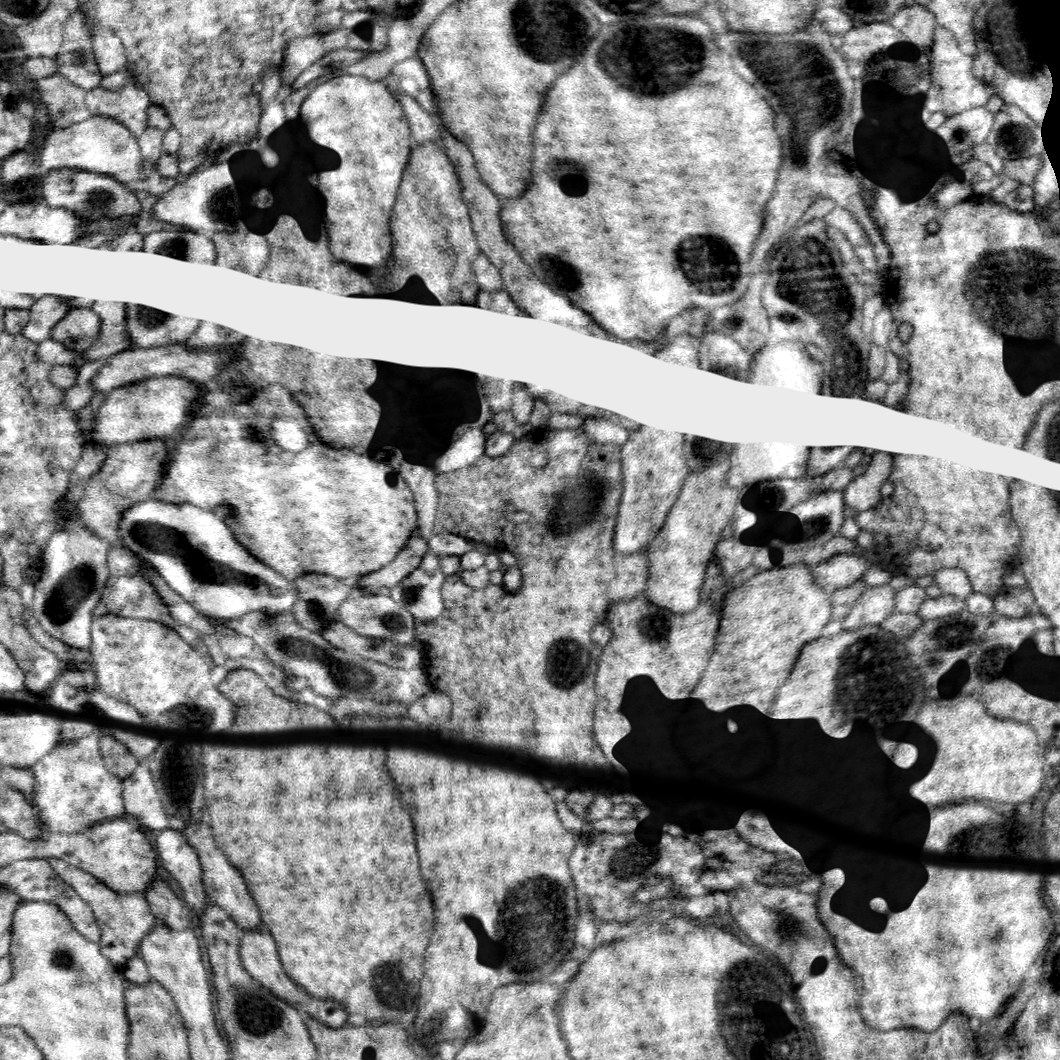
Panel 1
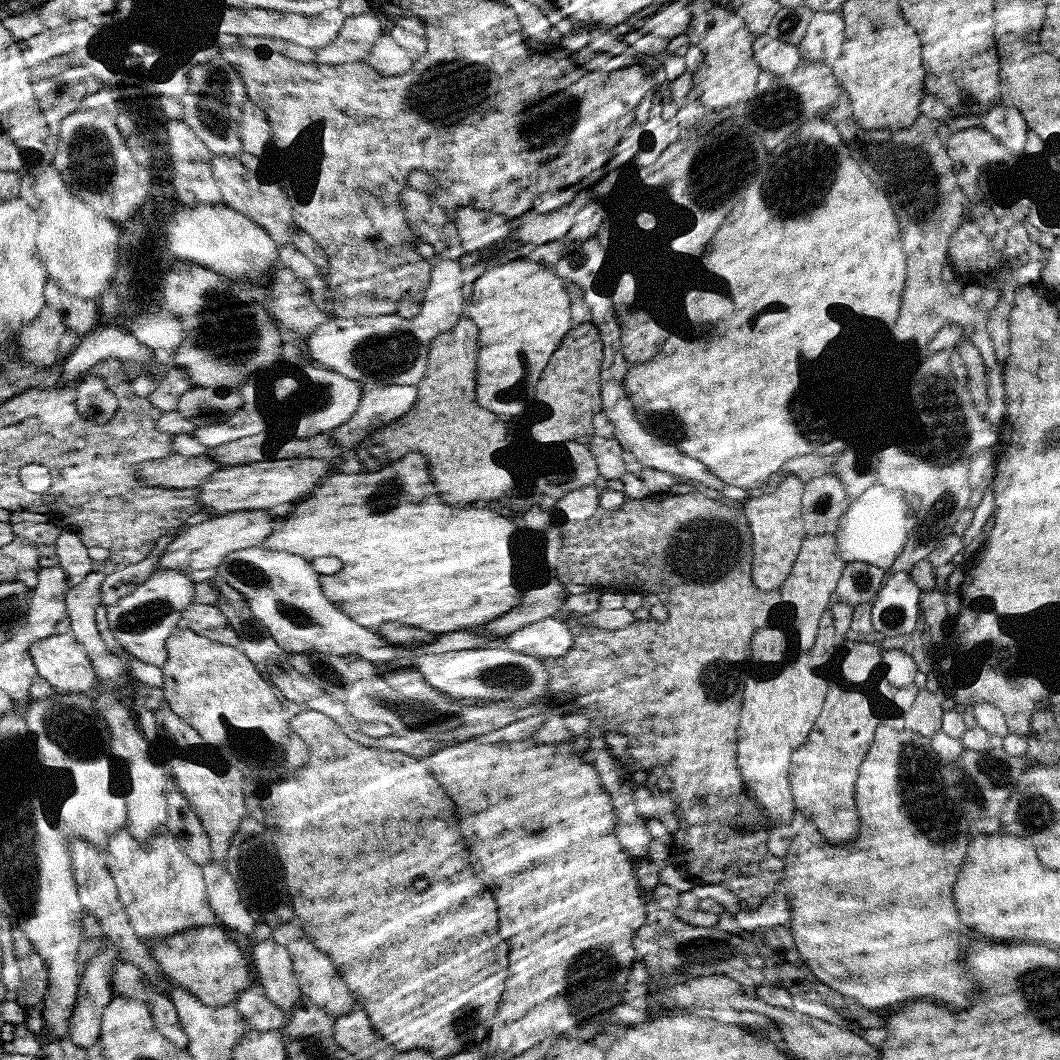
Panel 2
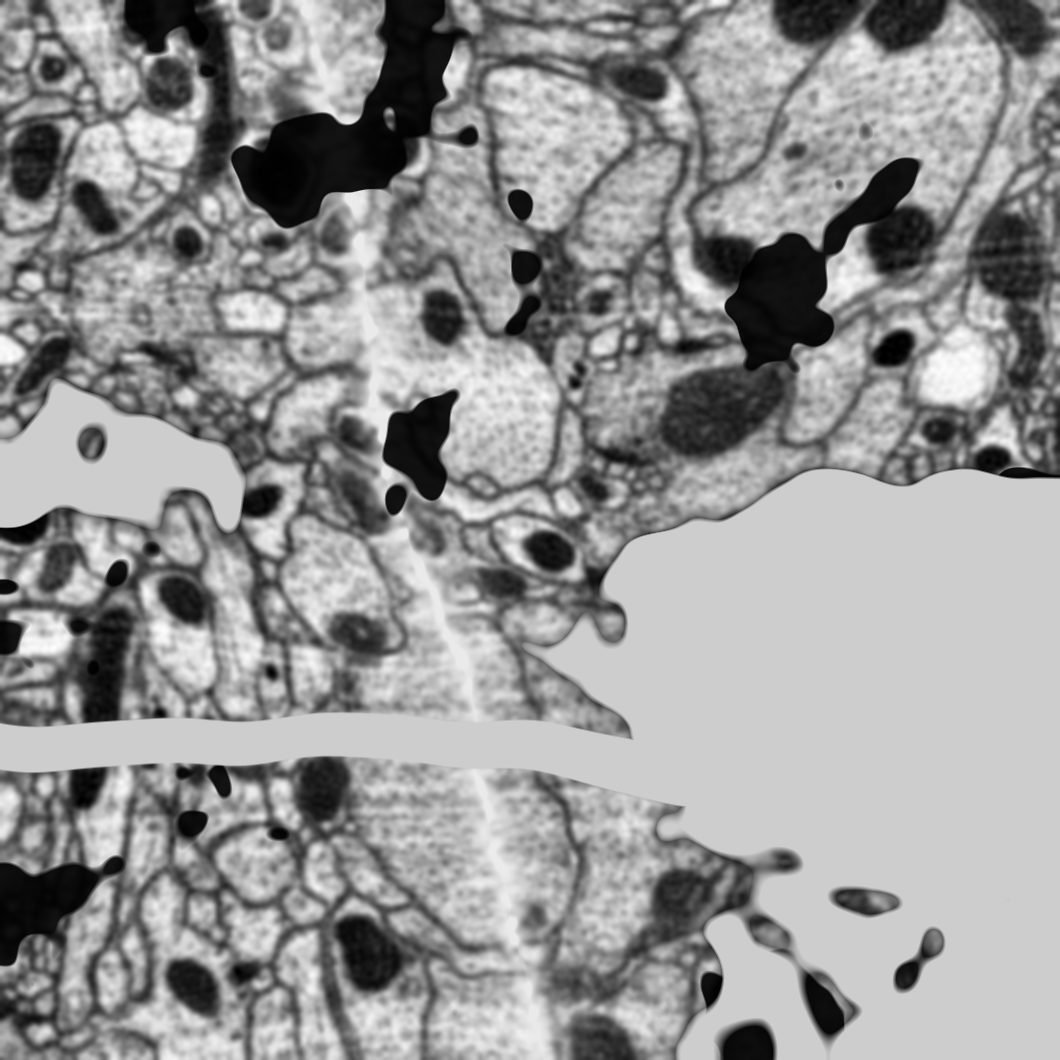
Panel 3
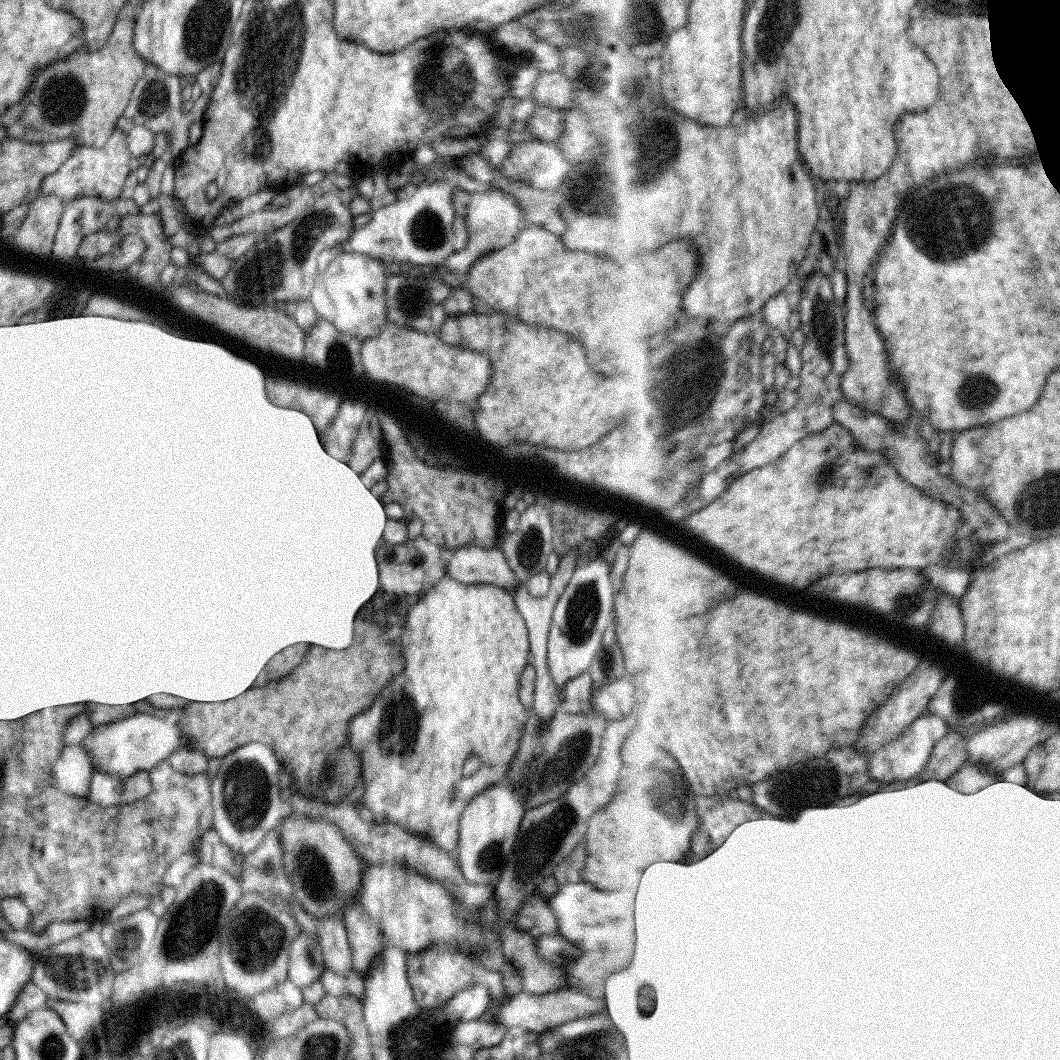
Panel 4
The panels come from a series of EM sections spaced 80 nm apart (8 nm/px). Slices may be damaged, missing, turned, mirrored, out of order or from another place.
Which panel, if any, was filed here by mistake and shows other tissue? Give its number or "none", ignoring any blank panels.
none

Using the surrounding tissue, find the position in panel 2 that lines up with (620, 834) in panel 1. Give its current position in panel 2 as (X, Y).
(689, 929)

